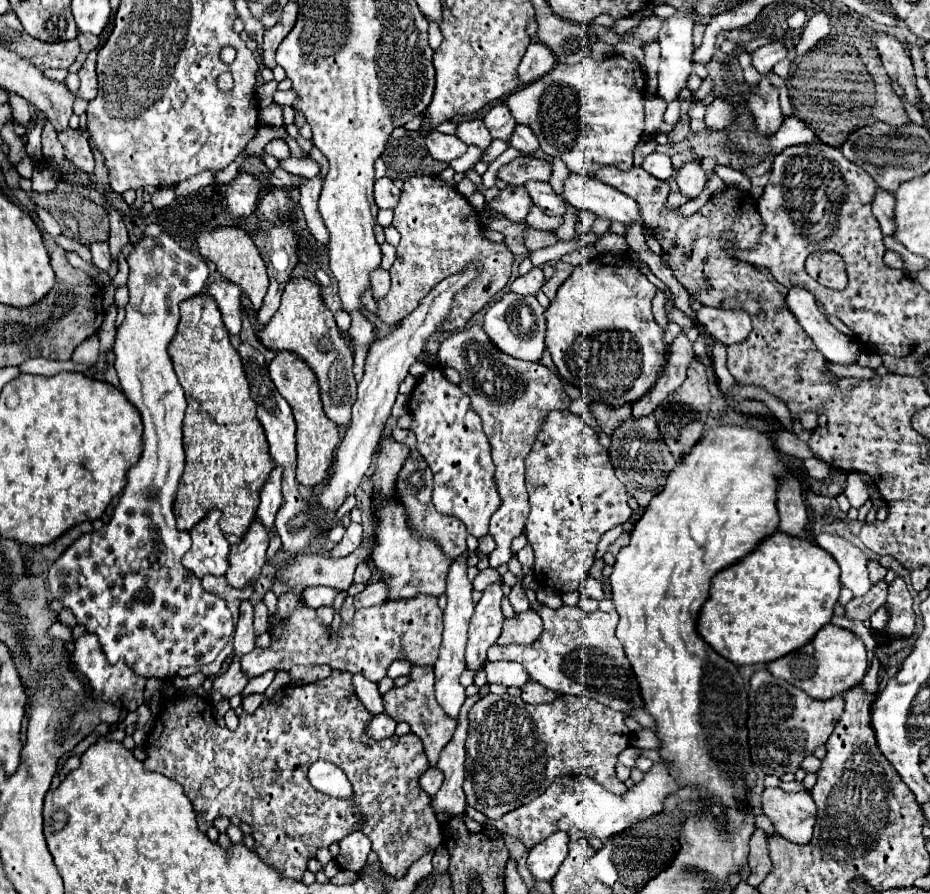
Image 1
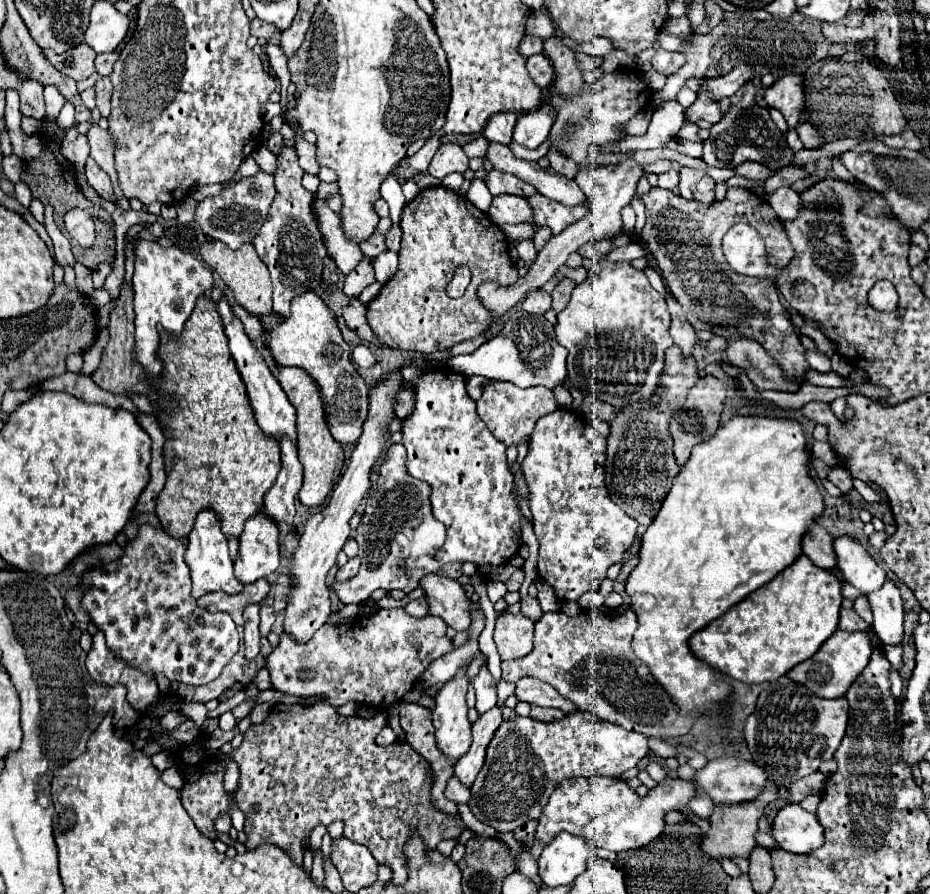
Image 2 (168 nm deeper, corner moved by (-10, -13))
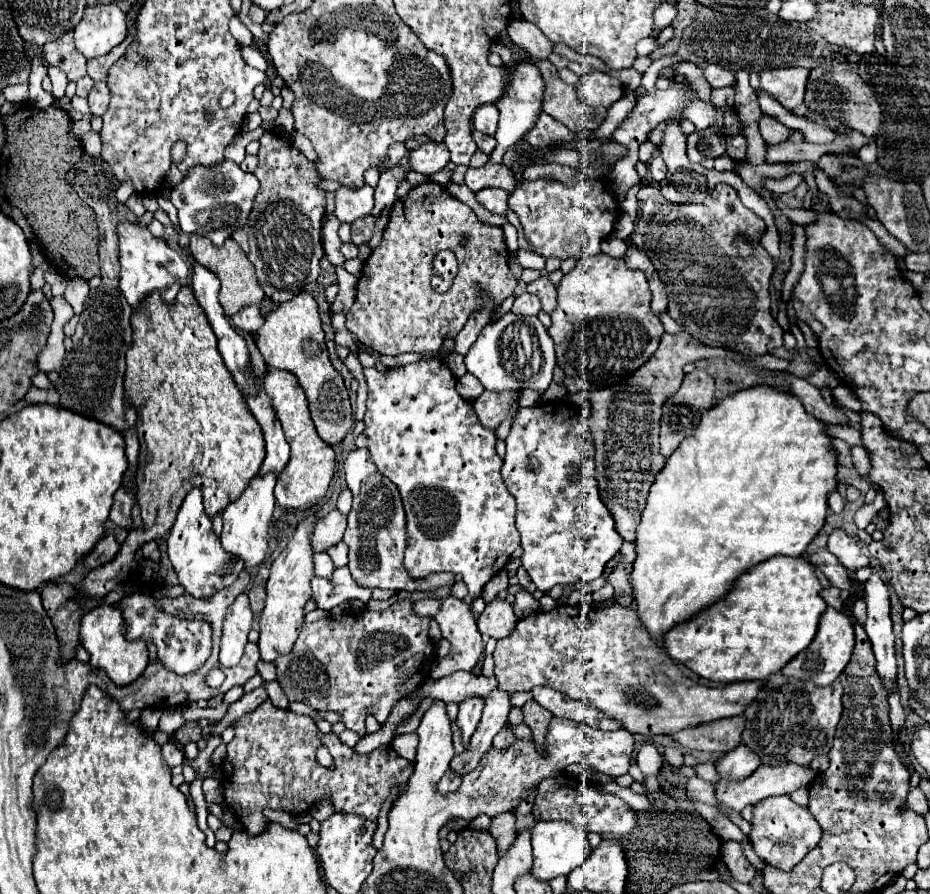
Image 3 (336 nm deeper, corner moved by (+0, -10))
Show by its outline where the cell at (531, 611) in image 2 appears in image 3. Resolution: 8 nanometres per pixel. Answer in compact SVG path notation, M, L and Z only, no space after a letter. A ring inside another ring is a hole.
M520 588L520 590L516 592L516 602L514 602L514 612L516 612L516 616L518 616L518 618L526 618L526 616L530 616L530 614L534 614L534 612L538 612L538 610L540 610L538 600L534 600L528 590Z

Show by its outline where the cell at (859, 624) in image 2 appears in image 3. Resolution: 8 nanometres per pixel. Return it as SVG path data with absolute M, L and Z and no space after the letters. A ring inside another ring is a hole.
M830 586L830 588L824 588L822 590L822 598L826 600L826 604L834 610L842 610L842 600L840 600L840 590L836 586Z

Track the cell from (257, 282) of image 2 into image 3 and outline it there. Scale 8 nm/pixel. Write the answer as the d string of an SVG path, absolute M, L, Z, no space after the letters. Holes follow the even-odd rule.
M192 234L188 248L190 248L190 254L194 256L194 260L198 264L202 264L204 268L208 268L210 272L214 272L220 278L220 284L222 284L222 288L220 288L220 304L222 304L226 316L234 316L244 306L262 302L264 290L262 290L262 286L260 286L260 282L256 278L256 268L252 266L248 256L242 252L242 248L232 238L222 248L216 248L206 238L200 238L200 236Z

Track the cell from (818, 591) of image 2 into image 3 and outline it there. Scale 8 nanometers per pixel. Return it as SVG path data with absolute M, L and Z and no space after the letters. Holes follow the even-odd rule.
M770 558L768 562L754 566L742 578L738 578L728 598L716 602L716 606L710 606L708 610L704 610L704 614L698 614L694 620L674 626L664 636L664 648L674 660L682 662L690 670L712 682L732 684L746 680L764 680L770 674L782 670L786 662L790 662L798 652L808 648L808 644L812 642L818 630L818 622L828 608L826 602L820 598L820 592L822 586L816 578L814 566L806 558Z

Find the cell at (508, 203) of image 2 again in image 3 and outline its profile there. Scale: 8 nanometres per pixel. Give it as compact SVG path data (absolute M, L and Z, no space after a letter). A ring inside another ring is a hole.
M484 188L476 194L476 200L490 210L492 214L500 214L504 216L508 210L508 192L500 190L500 188Z

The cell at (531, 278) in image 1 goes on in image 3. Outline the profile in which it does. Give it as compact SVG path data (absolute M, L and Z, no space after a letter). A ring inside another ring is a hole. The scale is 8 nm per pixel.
M524 292L520 296L516 296L514 306L512 306L514 314L526 314L526 316L536 316L540 312L540 298Z

